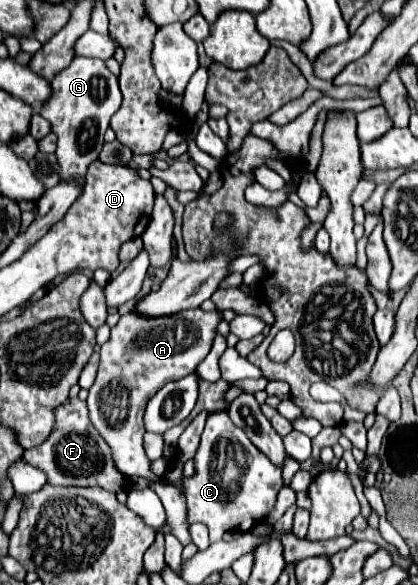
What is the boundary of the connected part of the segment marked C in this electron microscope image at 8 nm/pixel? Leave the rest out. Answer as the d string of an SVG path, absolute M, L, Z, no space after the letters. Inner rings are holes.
M225 410L213 412L207 416L207 424L201 434L201 444L199 444L193 460L195 460L195 474L183 478L183 490L187 496L187 510L189 510L187 520L203 522L209 528L211 542L221 540L221 536L229 530L247 532L269 516L269 512L275 506L277 492L283 488L283 470L279 466L275 466L265 454L261 454L259 448L253 448L253 444L249 444L247 434L231 422L231 418ZM227 466L233 466L231 474L227 474Z

